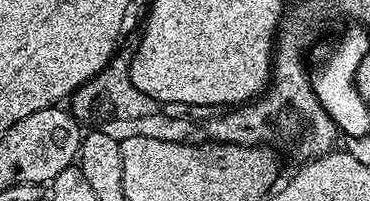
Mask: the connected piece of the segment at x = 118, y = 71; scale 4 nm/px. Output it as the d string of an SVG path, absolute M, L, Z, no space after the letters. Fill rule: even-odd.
M127 34L118 44L118 50L115 51L108 65L100 69L88 81L84 81L76 88L68 100L68 110L79 124L82 125L109 125L117 120L135 120L136 117L147 117L156 111L156 104L148 93L140 93L136 85L132 83L130 76L130 66L134 51L138 47L139 36L137 34Z

